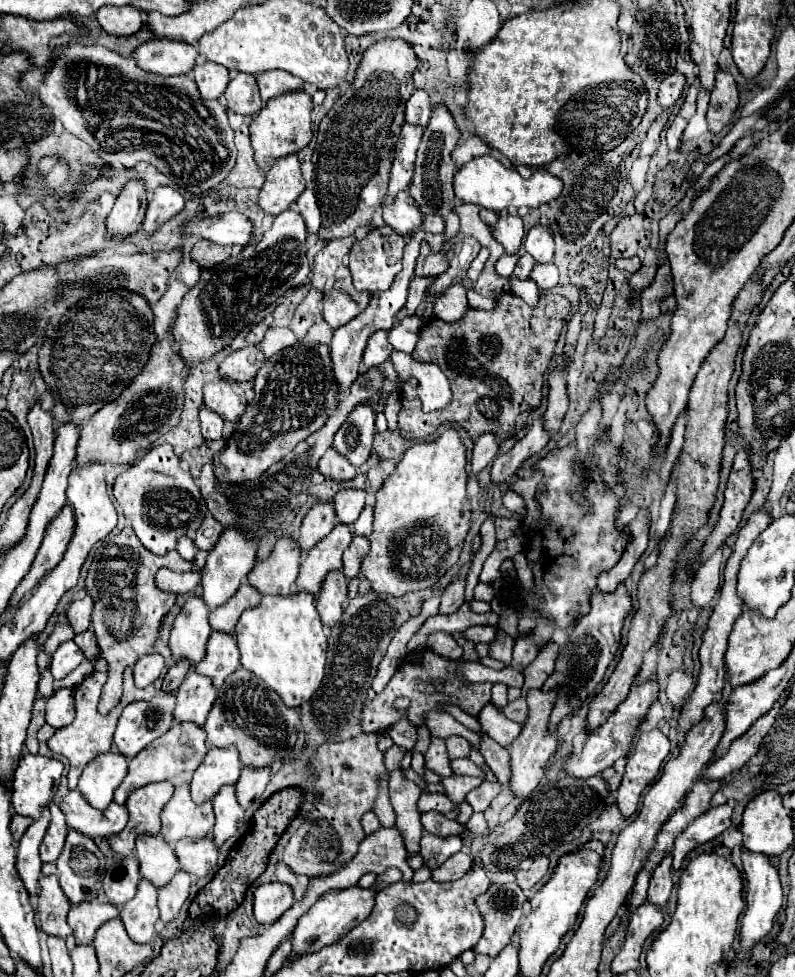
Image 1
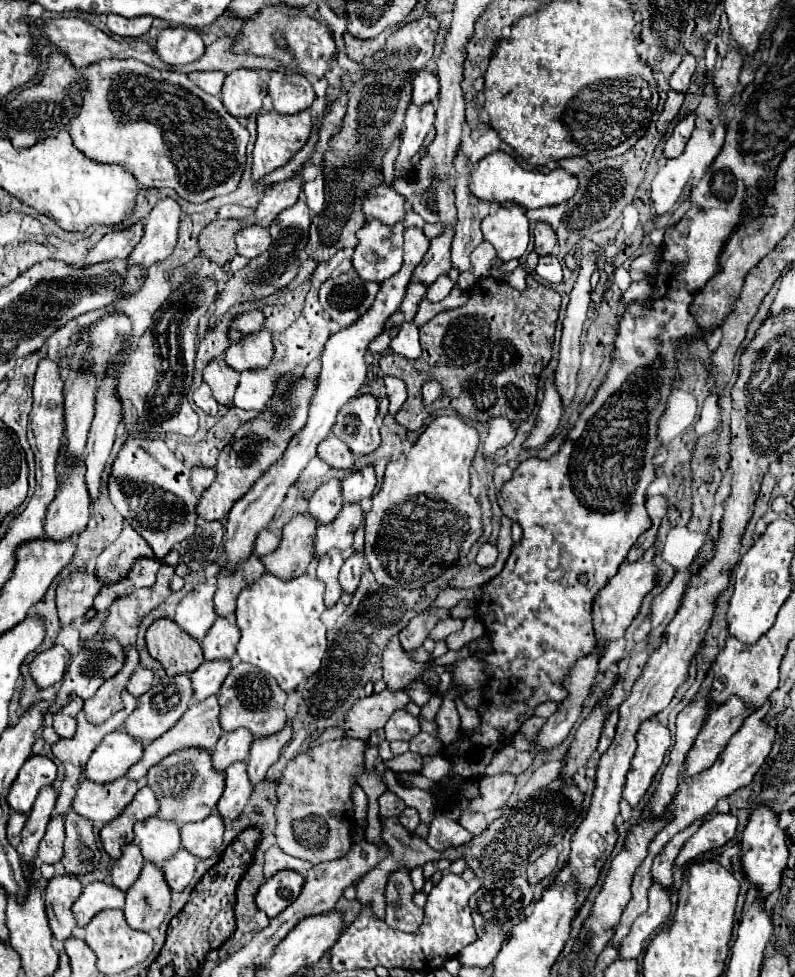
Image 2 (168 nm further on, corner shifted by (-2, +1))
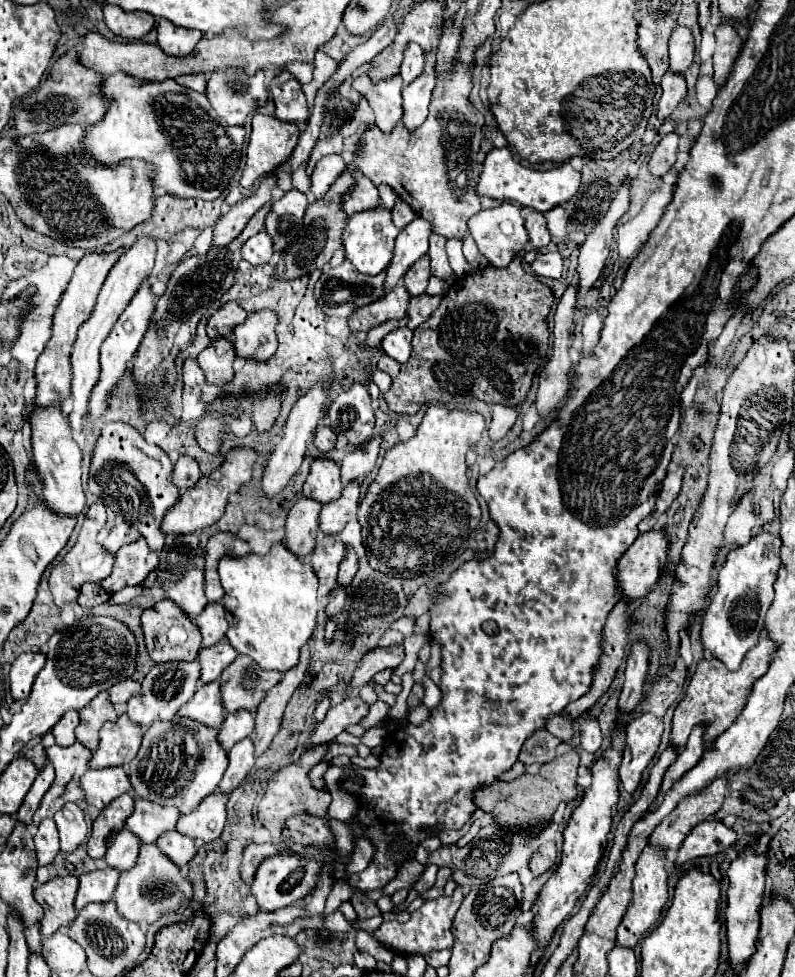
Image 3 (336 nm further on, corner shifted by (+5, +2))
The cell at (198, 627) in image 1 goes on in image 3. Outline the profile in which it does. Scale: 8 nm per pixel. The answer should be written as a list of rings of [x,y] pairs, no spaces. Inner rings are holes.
[[[194,568],[190,572],[184,574],[182,580],[174,582],[168,590],[166,596],[172,598],[176,602],[176,606],[180,606],[188,616],[198,616],[204,606],[208,604],[206,596],[204,596],[204,572]]]

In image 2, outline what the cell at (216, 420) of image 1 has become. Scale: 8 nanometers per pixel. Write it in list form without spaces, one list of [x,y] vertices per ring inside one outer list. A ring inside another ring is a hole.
[[[203,383],[203,385],[195,391],[193,399],[195,399],[197,407],[199,407],[203,413],[207,413],[207,415],[211,415],[211,417],[215,417],[215,415],[219,413],[219,405],[215,403],[215,399],[213,399],[213,395],[211,395],[209,385]]]

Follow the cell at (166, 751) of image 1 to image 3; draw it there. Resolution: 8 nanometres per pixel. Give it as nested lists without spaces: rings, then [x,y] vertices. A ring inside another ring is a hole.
[[[220,680],[200,684],[192,700],[180,708],[178,716],[188,716],[210,728],[220,728],[226,716],[222,706],[222,696],[220,696]]]

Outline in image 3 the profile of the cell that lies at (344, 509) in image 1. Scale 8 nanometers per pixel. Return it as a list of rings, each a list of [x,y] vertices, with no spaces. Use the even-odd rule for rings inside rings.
[[[374,436],[374,438],[370,438],[370,442],[364,442],[354,452],[344,456],[344,460],[342,460],[342,484],[364,478],[366,474],[372,472],[372,468],[376,466],[376,458],[378,458],[382,440],[384,440],[382,436]]]

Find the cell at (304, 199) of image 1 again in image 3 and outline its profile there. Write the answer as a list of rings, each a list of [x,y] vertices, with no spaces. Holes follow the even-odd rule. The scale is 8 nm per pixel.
[[[332,154],[332,156],[324,156],[312,174],[312,194],[316,198],[322,198],[326,194],[326,190],[334,184],[334,180],[346,170],[346,162],[340,154]]]

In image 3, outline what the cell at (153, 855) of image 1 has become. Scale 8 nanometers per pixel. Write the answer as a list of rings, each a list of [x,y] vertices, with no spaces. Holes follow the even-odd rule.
[[[146,798],[134,800],[134,812],[126,820],[126,828],[132,830],[140,842],[152,844],[156,838],[168,830],[174,830],[180,814],[174,806],[158,806],[156,802],[146,802]]]

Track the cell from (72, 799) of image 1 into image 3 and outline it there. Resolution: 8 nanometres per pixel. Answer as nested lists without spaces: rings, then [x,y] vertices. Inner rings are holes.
[[[124,766],[102,768],[102,770],[88,770],[82,776],[82,788],[86,792],[86,802],[102,810],[114,798],[128,792],[132,788]]]

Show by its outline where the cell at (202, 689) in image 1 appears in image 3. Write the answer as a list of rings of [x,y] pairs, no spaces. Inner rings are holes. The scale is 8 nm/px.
[[[218,642],[218,646],[210,646],[210,648],[202,648],[198,654],[198,660],[202,664],[202,680],[204,682],[212,682],[216,680],[222,670],[234,662],[234,658],[238,656],[238,652],[232,650],[230,642]]]

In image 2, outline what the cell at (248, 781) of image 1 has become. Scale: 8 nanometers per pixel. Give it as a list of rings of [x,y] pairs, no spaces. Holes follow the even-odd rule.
[[[287,725],[283,731],[271,735],[271,737],[253,741],[251,753],[249,753],[249,761],[247,761],[247,775],[249,775],[253,785],[259,785],[259,783],[265,781],[265,775],[267,775],[269,767],[273,763],[277,763],[283,745],[287,745],[287,741],[291,739],[291,733],[293,731]]]

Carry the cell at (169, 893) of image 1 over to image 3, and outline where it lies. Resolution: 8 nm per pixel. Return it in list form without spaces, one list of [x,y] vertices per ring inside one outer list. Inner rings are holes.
[[[172,830],[170,834],[162,834],[162,838],[158,838],[156,846],[162,848],[164,854],[168,854],[172,858],[172,862],[176,862],[178,866],[188,864],[196,854],[194,840],[178,834],[176,830]]]

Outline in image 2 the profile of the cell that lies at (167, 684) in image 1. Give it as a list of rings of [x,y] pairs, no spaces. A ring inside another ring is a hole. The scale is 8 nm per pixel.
[[[173,619],[155,621],[145,635],[149,653],[165,667],[167,675],[193,673],[205,659],[199,643],[177,627]]]

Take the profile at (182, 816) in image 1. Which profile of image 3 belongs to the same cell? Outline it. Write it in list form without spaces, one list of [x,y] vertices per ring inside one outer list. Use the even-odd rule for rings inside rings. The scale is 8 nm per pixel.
[[[190,718],[154,722],[146,732],[136,758],[128,764],[128,774],[136,796],[176,806],[182,814],[192,812],[208,794],[212,794],[228,766],[228,752],[218,742],[218,730],[198,724]]]

